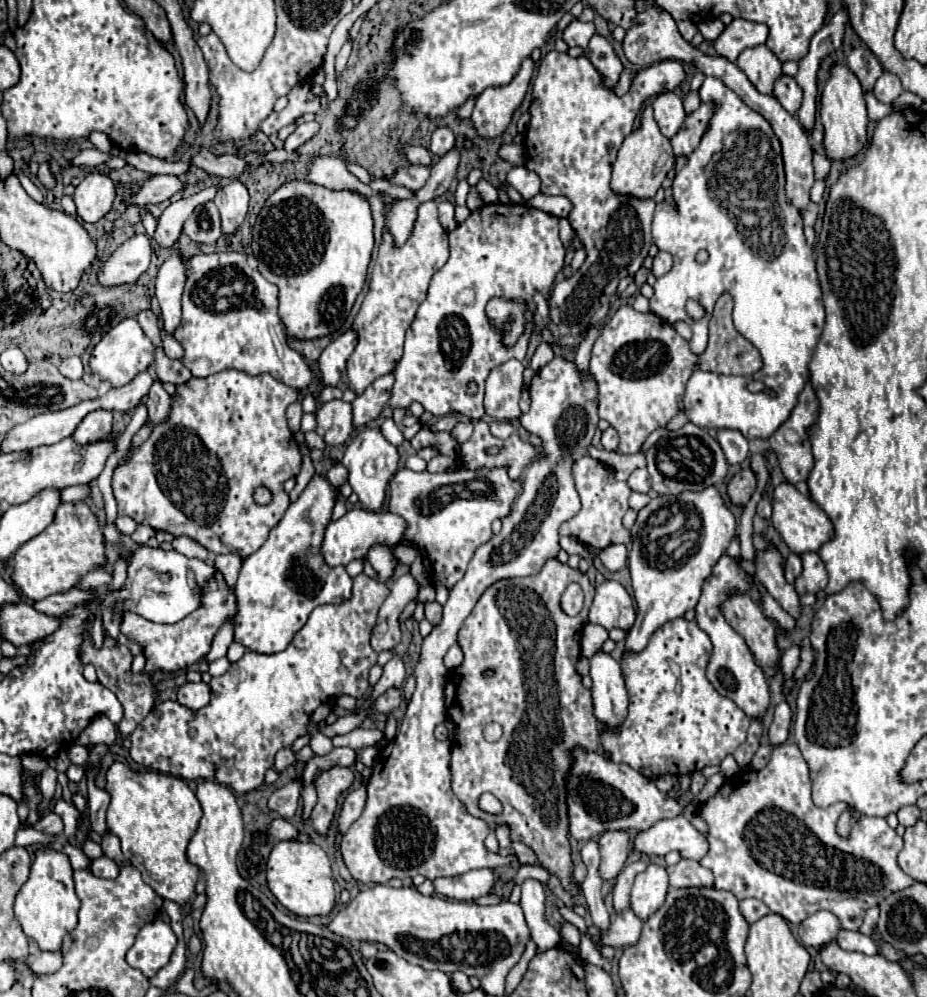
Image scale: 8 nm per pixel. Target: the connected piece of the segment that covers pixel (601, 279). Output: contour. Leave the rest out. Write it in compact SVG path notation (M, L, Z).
M549 51L539 61L537 77L535 77L535 83L531 89L531 95L533 95L533 103L529 109L531 123L529 123L525 139L523 139L525 151L527 151L525 167L539 175L541 191L545 195L565 195L571 199L573 211L569 213L567 219L587 249L585 263L569 279L555 283L553 293L547 299L549 301L549 333L551 333L553 341L561 347L577 349L577 345L585 339L585 335L591 327L597 327L597 329L603 327L605 317L611 309L611 303L617 299L619 281L627 275L635 275L639 271L643 259L649 253L651 219L653 219L655 201L653 199L643 201L643 199L613 193L609 187L611 163L615 161L617 151L619 151L625 135L631 133L635 117L641 109L641 103L651 95L673 91L683 79L685 79L685 71L679 61L673 61L673 59L659 61L655 65L639 71L631 89L623 97L617 97L611 89L605 89L601 85L599 71L583 55L569 57L567 53Z

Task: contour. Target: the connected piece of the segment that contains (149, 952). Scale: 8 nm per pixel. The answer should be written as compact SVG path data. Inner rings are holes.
M151 921L139 929L135 945L127 951L125 961L145 973L145 977L153 977L159 969L169 963L169 957L177 945L177 937L171 925L163 921Z

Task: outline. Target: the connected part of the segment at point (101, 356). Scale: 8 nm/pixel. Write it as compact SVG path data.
M125 319L117 327L113 327L103 339L97 343L89 365L91 371L97 373L103 381L109 381L113 387L123 387L141 371L145 371L151 365L153 359L153 343L145 337L141 325L135 319Z

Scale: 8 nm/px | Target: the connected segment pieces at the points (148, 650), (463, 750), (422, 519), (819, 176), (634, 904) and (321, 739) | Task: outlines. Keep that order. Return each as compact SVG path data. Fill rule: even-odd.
M217 571L217 577L213 577L213 581L209 581L209 589L203 589L203 593L201 593L201 605L189 617L185 617L173 625L165 625L165 623L147 621L133 611L125 611L123 619L121 619L121 633L127 639L131 639L143 647L143 655L147 659L143 671L147 675L153 675L157 671L173 673L179 669L187 669L193 663L197 663L199 659L203 659L209 653L211 641L213 641L215 633L219 631L219 627L227 619L233 621L235 615L237 615L235 591L225 583L225 577Z
M553 557L553 561L545 561L543 569L539 573L533 573L529 577L515 577L515 579L501 579L501 581L495 581L493 585L489 585L489 589L485 589L485 593L479 597L477 605L473 607L471 615L465 619L461 631L459 631L459 645L465 653L465 659L463 663L449 671L447 673L447 685L445 685L445 703L447 703L447 713L451 717L453 723L457 723L459 727L459 735L451 747L451 789L453 793L457 795L457 799L467 807L467 811L473 815L473 817L479 817L483 821L487 821L489 825L509 825L511 827L511 839L513 841L521 841L525 845L529 845L539 863L551 873L551 875L557 875L563 883L563 887L567 891L571 891L573 895L577 893L577 887L573 885L573 865L571 865L571 845L569 845L569 833L567 833L567 827L569 827L569 817L567 817L567 805L565 805L565 775L573 763L571 759L571 749L573 747L583 747L587 751L599 751L599 725L597 725L597 717L593 717L593 699L591 699L591 691L583 687L581 683L581 675L575 671L575 665L579 661L579 655L581 655L581 645L579 645L579 639L581 639L581 629L583 625L587 623L587 613L589 613L589 607L591 607L591 601L593 601L593 595L595 595L595 587L589 583L587 575L581 573L579 569L571 569L567 563L561 563L557 557ZM577 581L585 593L585 605L581 609L579 615L575 617L569 617L567 613L563 613L561 605L559 605L559 599L563 595L563 591L567 589L569 583ZM487 723L499 723L503 727L503 737L497 741L497 743L487 743L485 737L483 737L483 729ZM481 793L493 793L501 805L503 805L503 813L501 815L491 815L491 813L485 813L479 809L479 797Z
M403 467L391 479L389 493L389 511L401 515L409 523L405 539L417 549L425 549L431 559L435 579L453 587L465 575L475 549L491 539L493 519L509 515L513 501L521 493L521 483L511 481L505 469L415 473Z
M813 149L813 168L814 176L816 180L823 180L829 175L829 169L831 169L831 161L827 159L825 153L819 153Z
M647 865L643 873L635 877L633 893L631 893L631 909L641 917L651 917L663 903L667 895L667 871L661 865Z
M317 731L313 734L310 741L310 747L316 755L326 755L333 749L331 739L323 735L321 731Z

